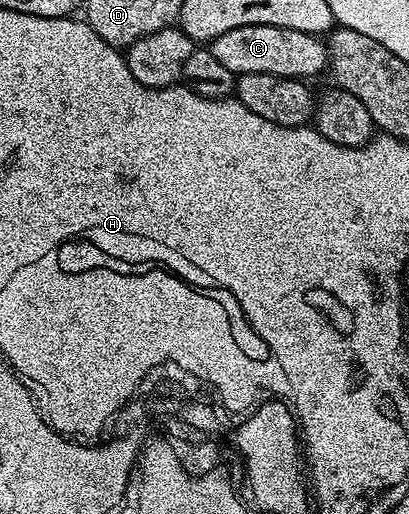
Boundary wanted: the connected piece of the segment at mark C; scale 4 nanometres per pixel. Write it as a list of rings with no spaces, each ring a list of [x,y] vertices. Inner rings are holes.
[[[242,25],[222,33],[210,44],[212,56],[232,75],[248,73],[274,74],[303,81],[311,75],[325,74],[328,49],[323,38],[298,29],[282,29],[278,25]]]

